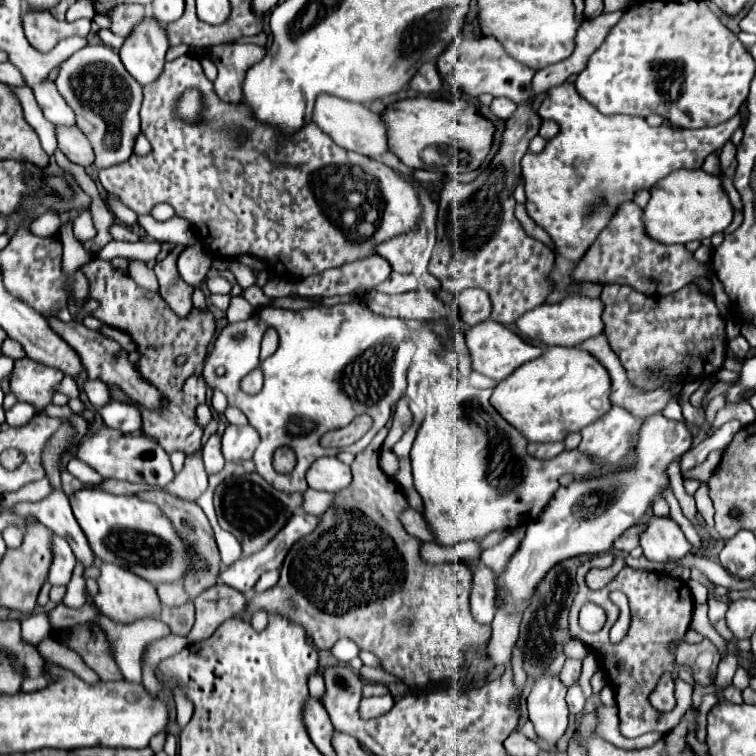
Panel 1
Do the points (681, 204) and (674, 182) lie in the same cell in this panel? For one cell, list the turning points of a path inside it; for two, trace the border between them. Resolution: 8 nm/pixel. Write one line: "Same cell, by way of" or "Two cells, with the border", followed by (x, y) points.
Same cell, by way of (677, 193)

